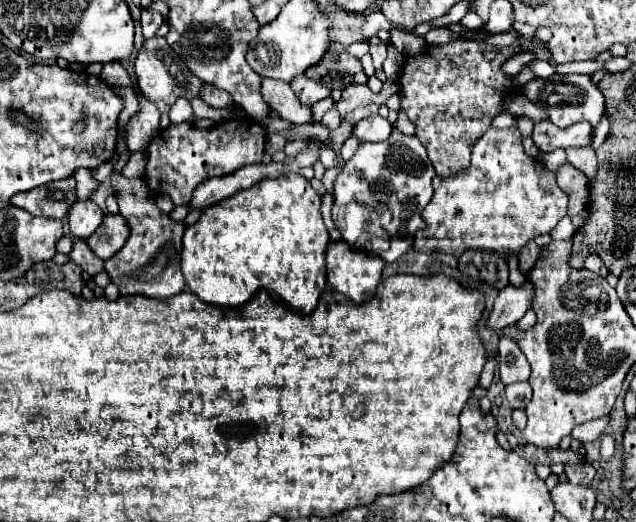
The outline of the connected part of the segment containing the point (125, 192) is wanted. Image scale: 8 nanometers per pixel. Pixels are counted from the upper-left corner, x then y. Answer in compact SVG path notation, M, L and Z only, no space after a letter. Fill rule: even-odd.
M112 171L112 189L120 191L118 205L120 215L130 223L130 237L126 245L112 255L104 269L112 277L112 283L118 285L120 295L146 295L154 299L168 299L184 289L184 279L180 273L180 251L182 251L182 233L184 223L172 221L166 213L156 207L156 201L148 191L144 191L142 179L126 179L118 171Z

